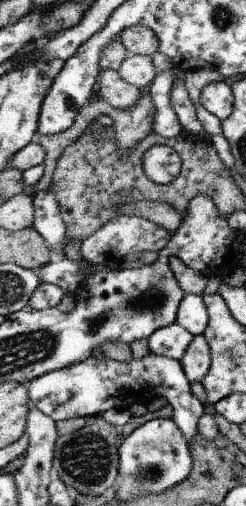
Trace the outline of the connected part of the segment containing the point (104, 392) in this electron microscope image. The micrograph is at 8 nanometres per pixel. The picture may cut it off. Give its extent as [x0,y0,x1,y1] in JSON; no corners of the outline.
[28,353,210,445]

